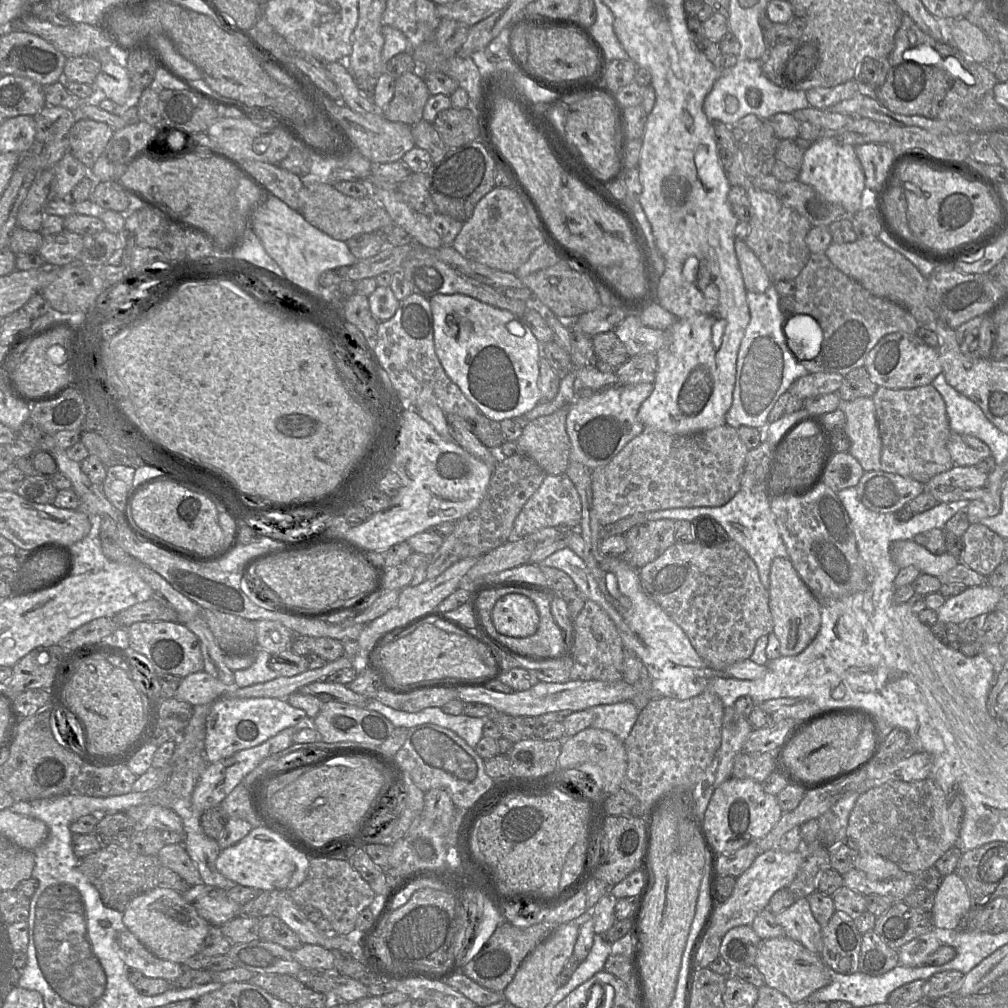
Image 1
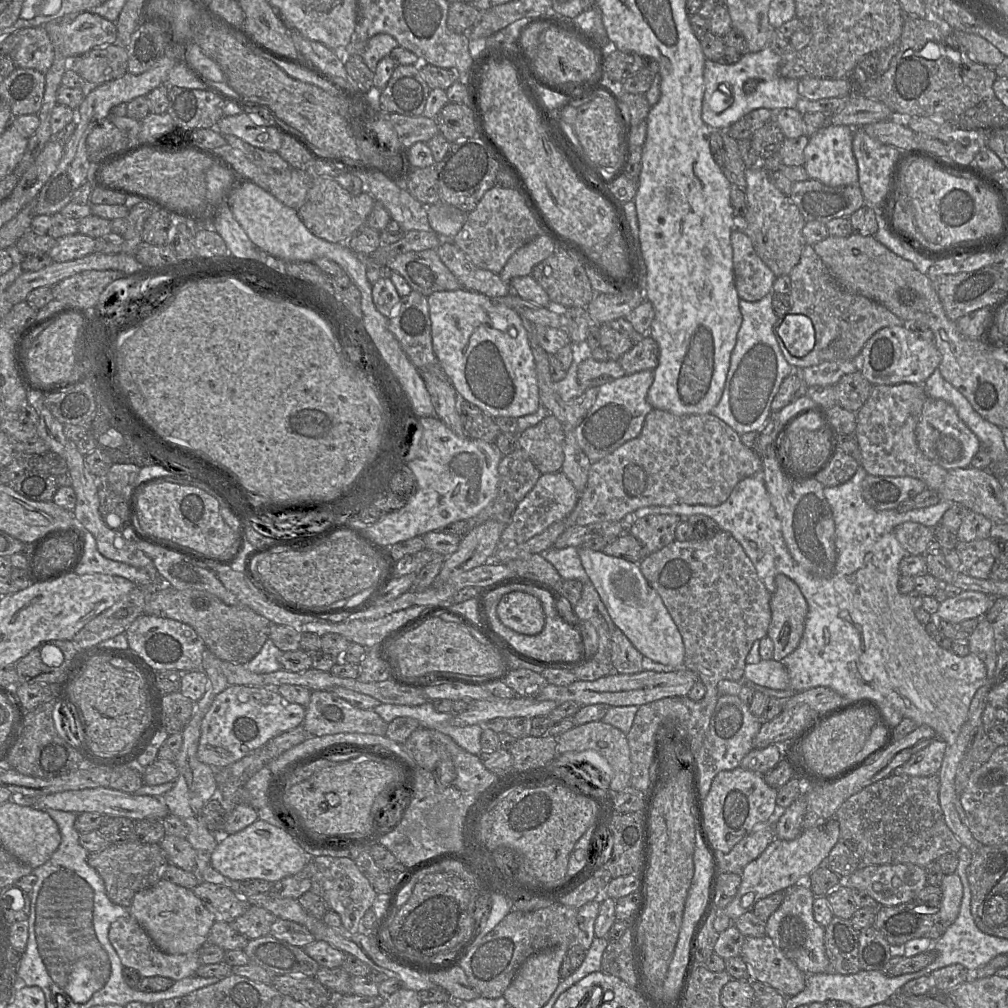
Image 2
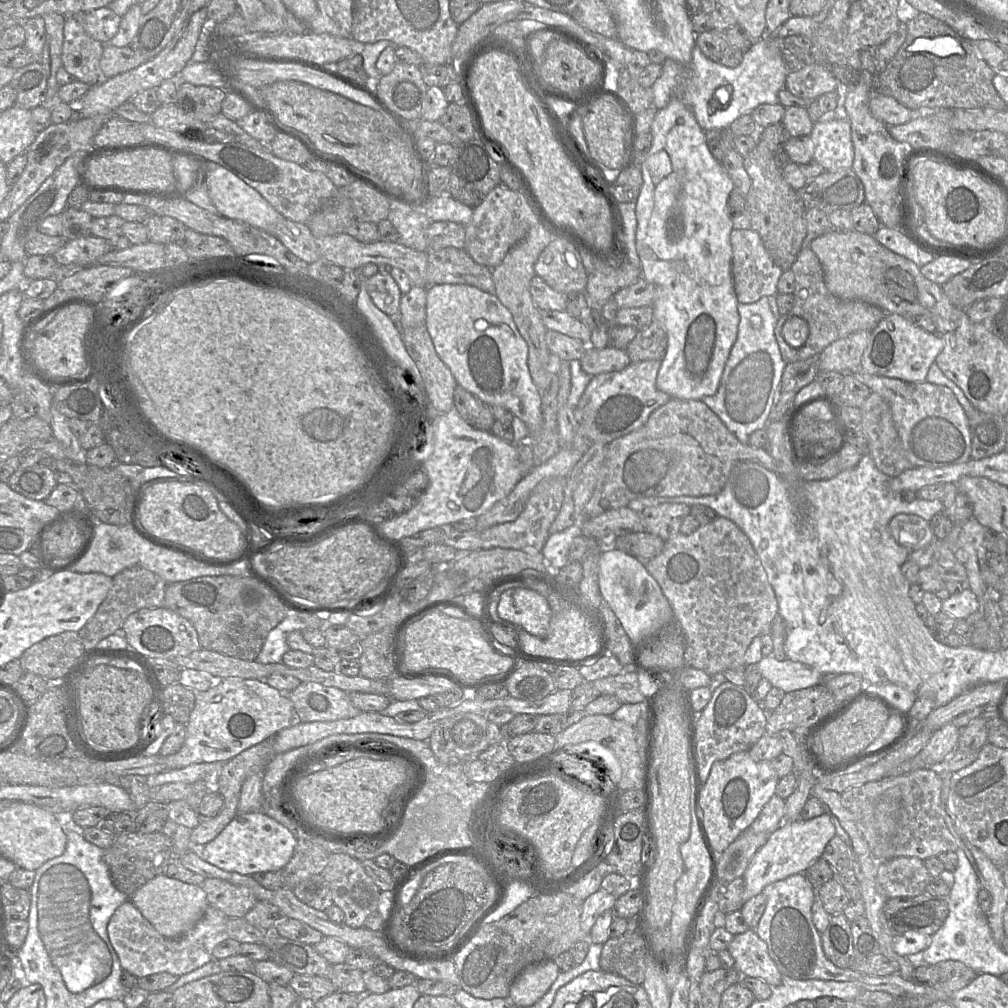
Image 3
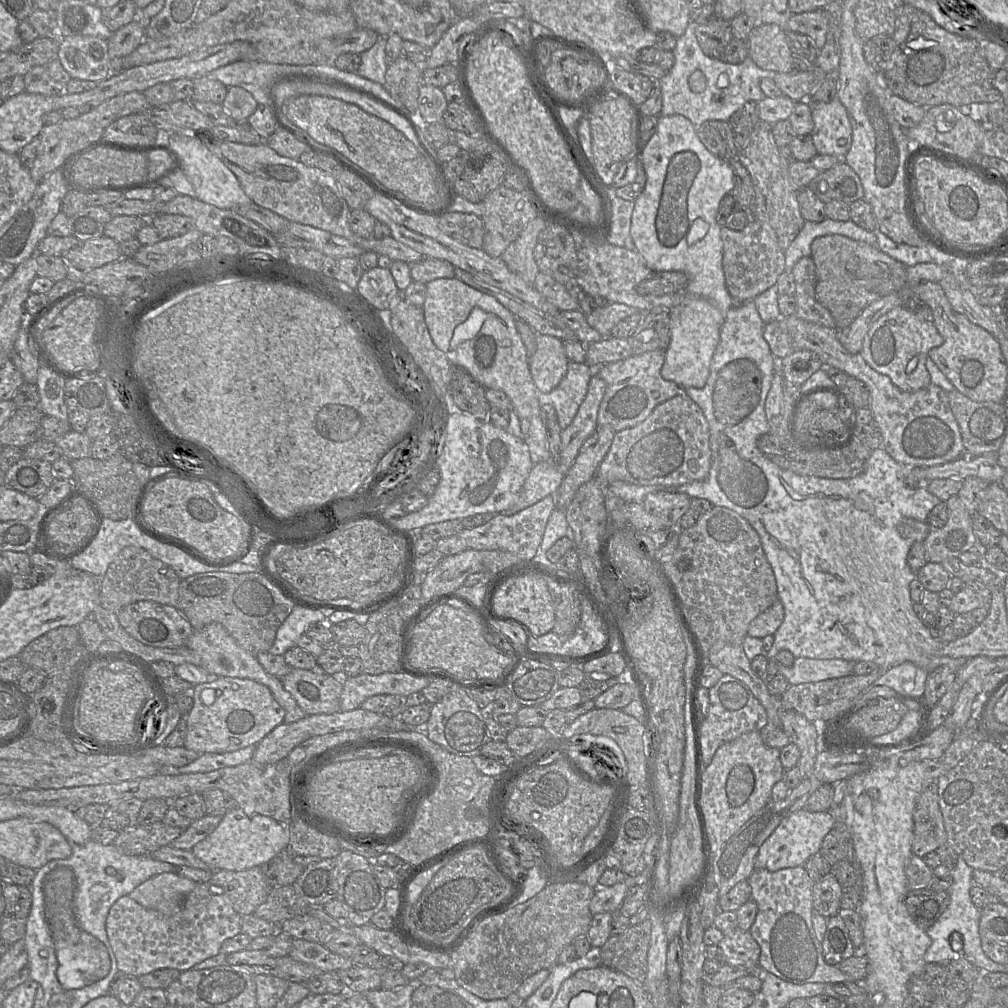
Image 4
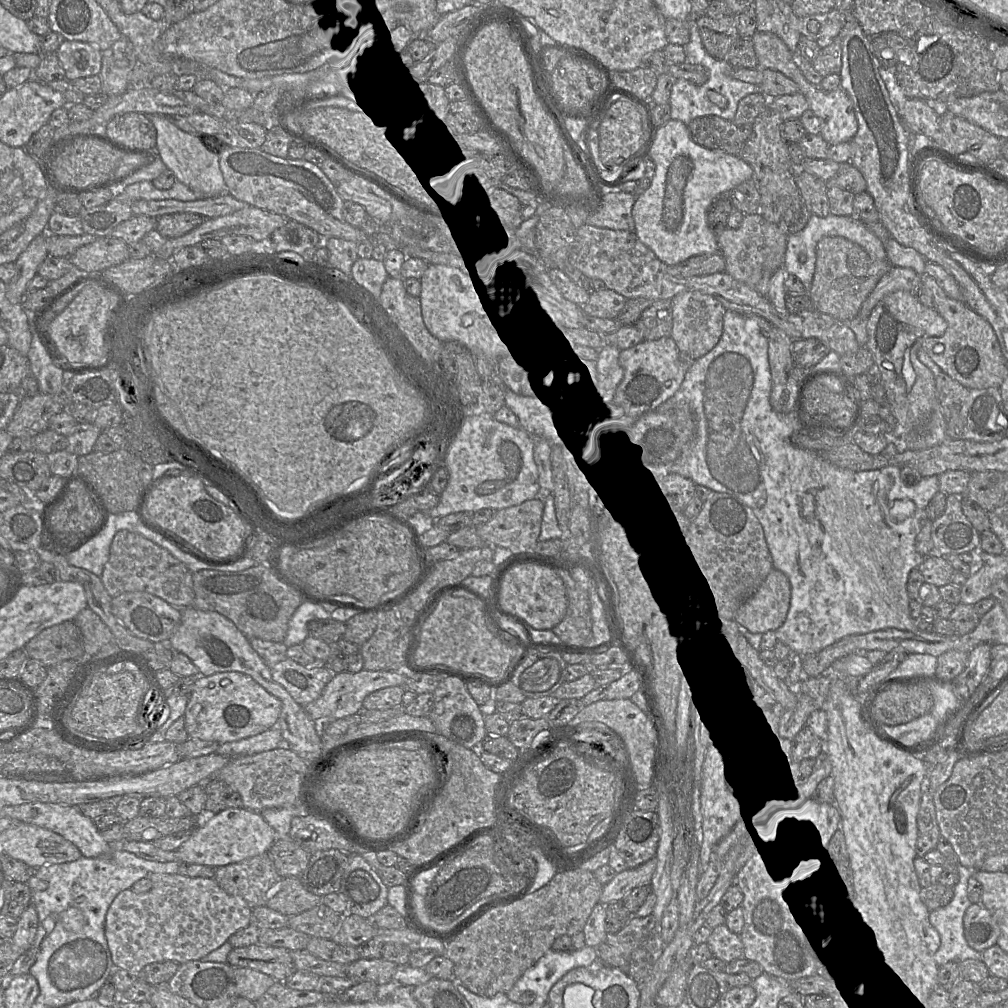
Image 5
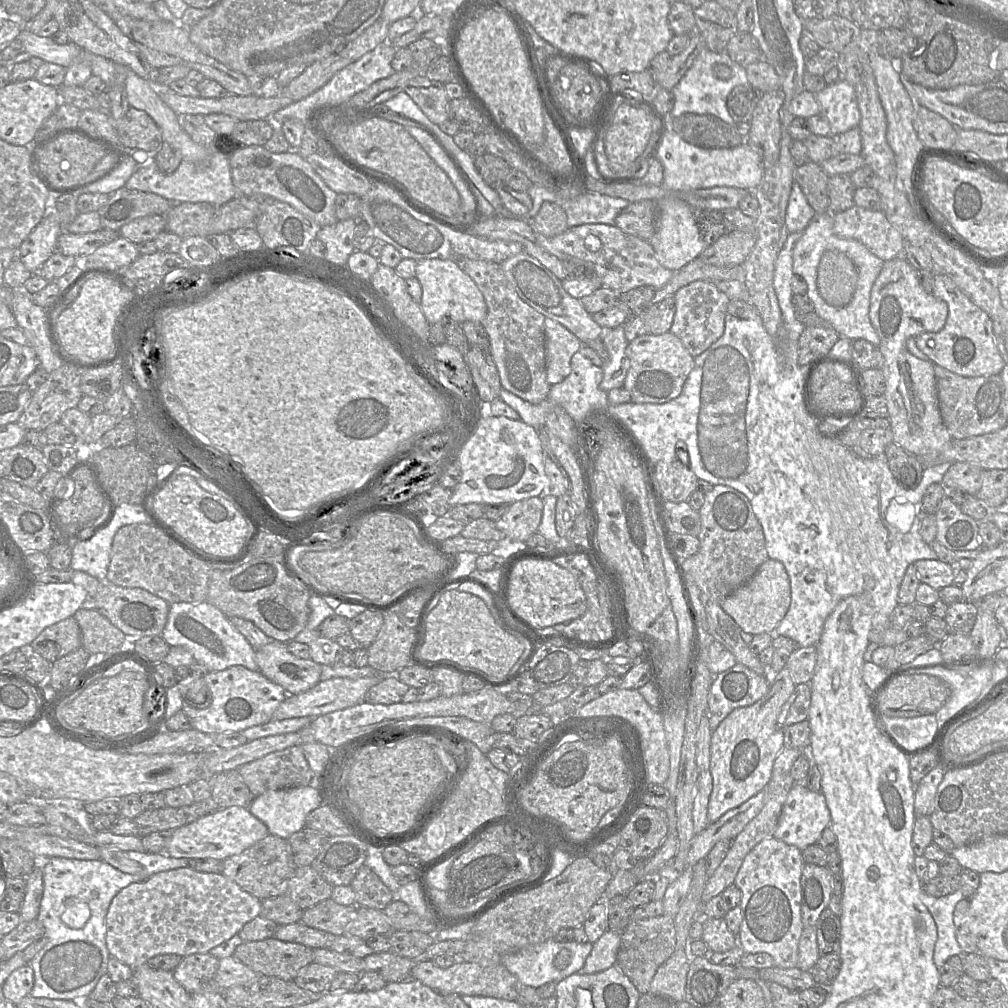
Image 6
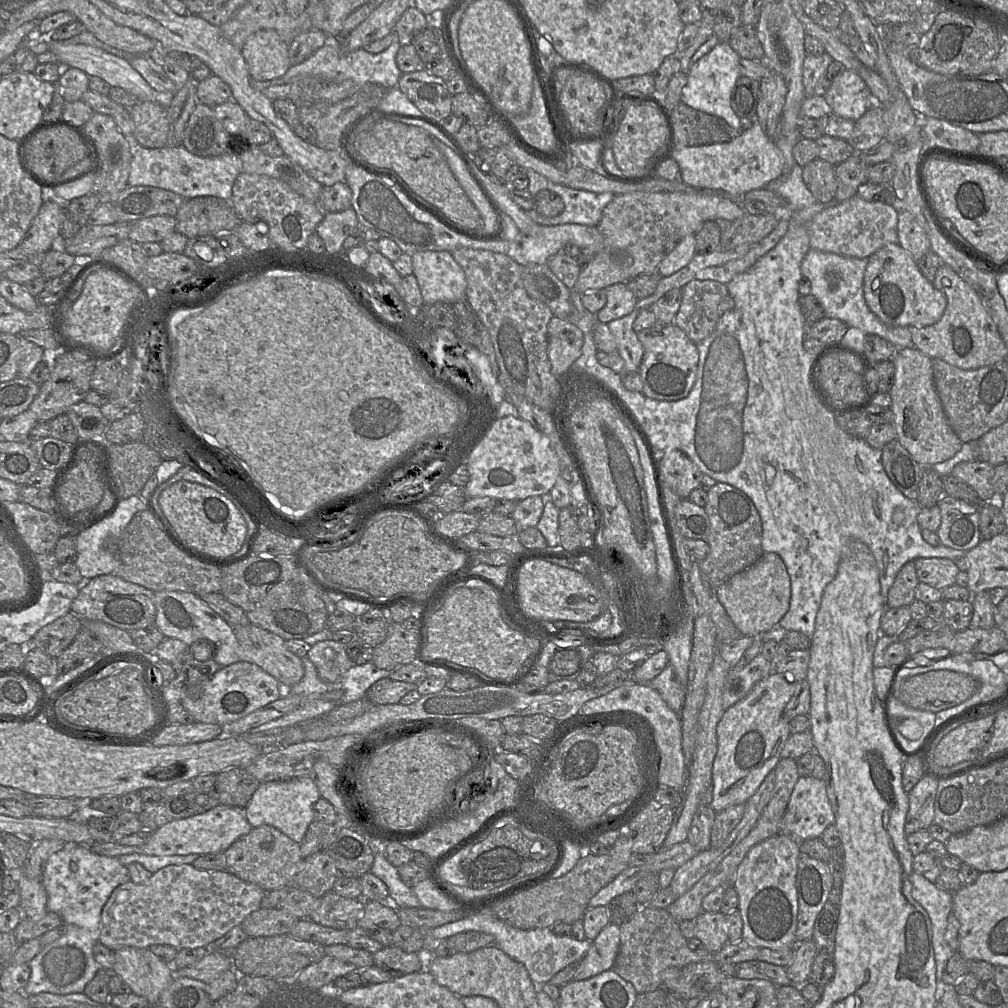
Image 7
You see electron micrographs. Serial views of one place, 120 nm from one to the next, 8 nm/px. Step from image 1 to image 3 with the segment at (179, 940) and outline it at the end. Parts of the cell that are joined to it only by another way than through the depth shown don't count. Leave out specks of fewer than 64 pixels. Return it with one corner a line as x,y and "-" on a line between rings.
164,874
143,885
130,902
140,911
156,931
165,938
175,939
191,930
203,917
207,907
206,893
201,885
192,885

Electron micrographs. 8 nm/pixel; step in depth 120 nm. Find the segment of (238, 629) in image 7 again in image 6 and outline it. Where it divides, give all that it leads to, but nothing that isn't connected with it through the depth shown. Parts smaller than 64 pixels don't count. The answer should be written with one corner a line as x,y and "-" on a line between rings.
274,640
261,648
256,648
256,662
259,671
270,681
284,688
288,695
299,694
308,691
320,682
322,665
311,658
296,657
288,651
287,643

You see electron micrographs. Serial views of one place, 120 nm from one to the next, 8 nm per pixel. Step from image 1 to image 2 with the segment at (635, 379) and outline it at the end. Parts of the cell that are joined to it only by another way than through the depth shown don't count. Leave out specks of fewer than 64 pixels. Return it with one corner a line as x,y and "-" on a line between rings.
646,334
619,359
619,363
626,374
643,370
654,371
659,363
659,346
650,335

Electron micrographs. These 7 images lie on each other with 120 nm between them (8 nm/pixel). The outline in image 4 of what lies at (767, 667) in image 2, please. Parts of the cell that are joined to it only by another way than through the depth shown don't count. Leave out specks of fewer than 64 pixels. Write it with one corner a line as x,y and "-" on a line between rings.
795,658
793,665
790,667
786,667
779,663
778,673
785,677
789,685
798,685
845,677
853,674
853,668
854,663
844,659

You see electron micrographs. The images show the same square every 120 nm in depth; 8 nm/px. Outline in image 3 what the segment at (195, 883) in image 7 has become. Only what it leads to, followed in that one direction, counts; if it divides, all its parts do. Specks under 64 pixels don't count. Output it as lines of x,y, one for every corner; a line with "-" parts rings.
126,901
111,916
107,933
124,971
137,978
163,972
180,977
214,960
214,948
229,939
228,919
223,912
208,905
203,917
191,930
181,937
169,939
159,934
140,911
130,901

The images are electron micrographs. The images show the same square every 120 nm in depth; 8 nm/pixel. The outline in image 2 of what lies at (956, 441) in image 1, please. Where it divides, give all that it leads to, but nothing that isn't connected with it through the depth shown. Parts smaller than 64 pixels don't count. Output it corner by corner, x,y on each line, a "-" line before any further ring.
927,398
915,433
923,454
946,470
969,467
972,458
981,447
980,440
959,418
955,407
942,399

